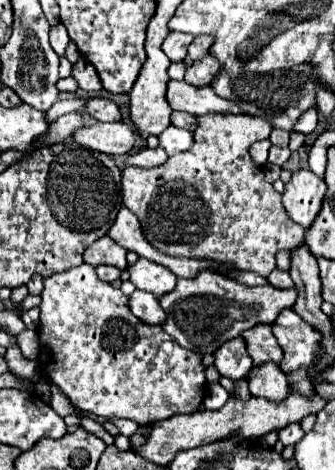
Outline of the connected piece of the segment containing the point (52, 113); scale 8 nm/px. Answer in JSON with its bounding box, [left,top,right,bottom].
[47,98,85,120]

